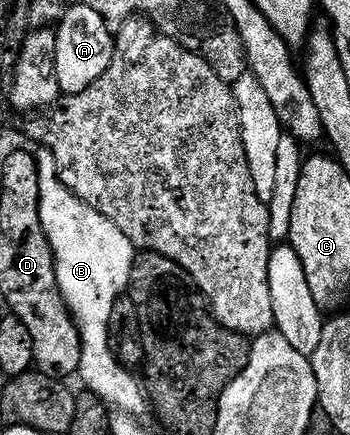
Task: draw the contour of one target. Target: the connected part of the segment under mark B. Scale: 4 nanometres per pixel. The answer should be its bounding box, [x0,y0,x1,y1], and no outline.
[37,152,143,416]

